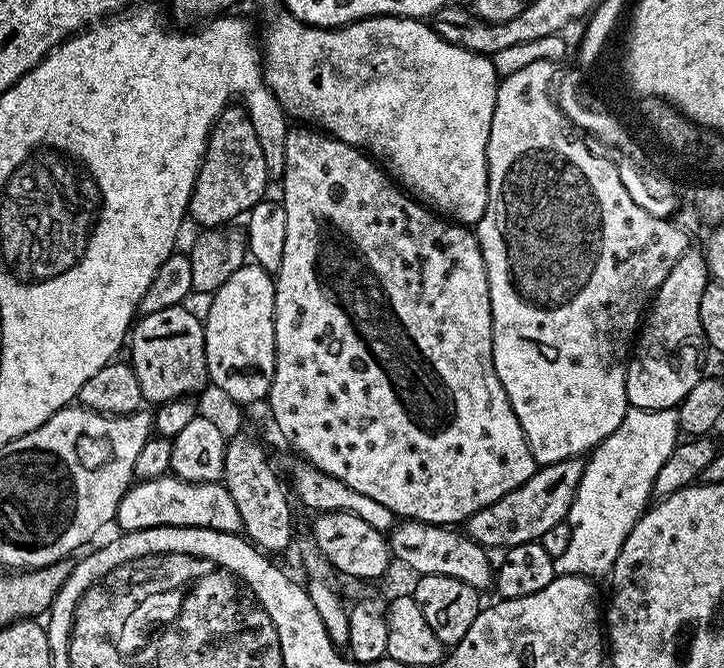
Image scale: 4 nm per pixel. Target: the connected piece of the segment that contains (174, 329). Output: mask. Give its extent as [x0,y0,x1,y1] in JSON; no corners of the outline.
[130,303,209,406]

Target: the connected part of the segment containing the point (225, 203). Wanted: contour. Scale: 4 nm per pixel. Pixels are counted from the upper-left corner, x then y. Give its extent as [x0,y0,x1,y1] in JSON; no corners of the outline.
[188,106,270,230]

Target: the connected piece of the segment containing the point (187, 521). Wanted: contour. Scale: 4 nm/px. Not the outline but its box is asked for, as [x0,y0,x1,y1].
[114,474,242,533]

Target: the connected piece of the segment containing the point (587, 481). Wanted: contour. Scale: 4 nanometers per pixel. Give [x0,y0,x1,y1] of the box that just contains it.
[553,407,680,580]

